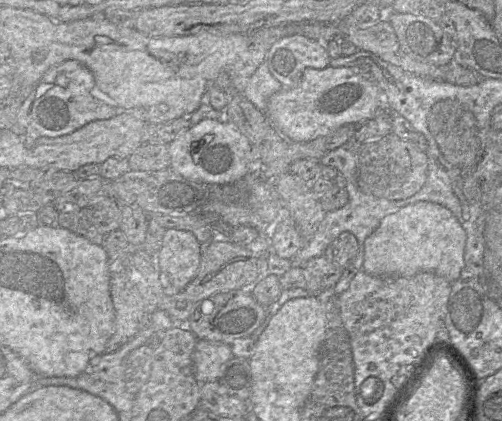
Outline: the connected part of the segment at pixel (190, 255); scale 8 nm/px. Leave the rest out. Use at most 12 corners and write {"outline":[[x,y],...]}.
{"outline":[[166,229],[156,268],[177,294],[195,277],[201,243]]}

